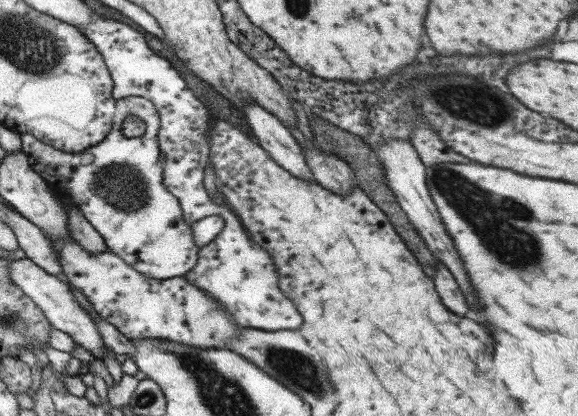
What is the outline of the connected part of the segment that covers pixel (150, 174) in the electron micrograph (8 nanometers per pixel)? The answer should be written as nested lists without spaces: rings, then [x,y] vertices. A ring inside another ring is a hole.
[[[125,97],[115,101],[113,123],[105,139],[89,149],[83,149],[81,153],[63,153],[55,147],[41,143],[37,137],[29,133],[19,133],[19,137],[21,137],[21,153],[27,155],[31,169],[37,171],[47,181],[55,197],[75,205],[75,209],[85,217],[85,221],[95,229],[95,233],[103,237],[103,243],[111,255],[119,257],[125,265],[133,267],[141,275],[165,281],[171,277],[183,277],[189,269],[193,269],[193,265],[197,265],[199,249],[193,245],[191,225],[185,225],[181,219],[177,199],[169,195],[163,187],[163,161],[157,145],[159,143],[157,131],[159,131],[159,115],[153,103],[145,97]],[[127,115],[135,115],[143,121],[145,133],[141,137],[127,139],[121,135],[121,123]]]

